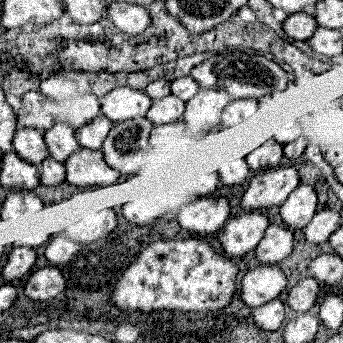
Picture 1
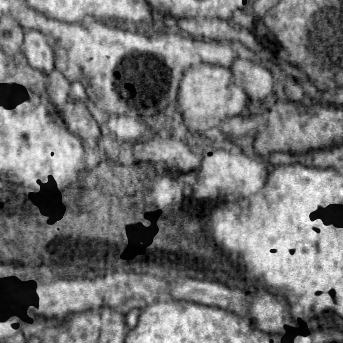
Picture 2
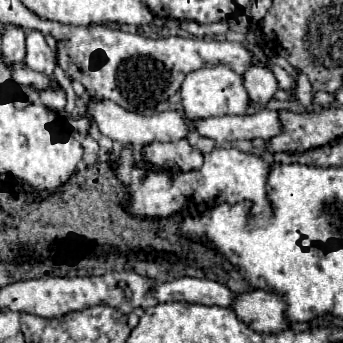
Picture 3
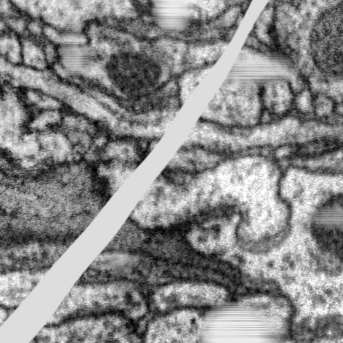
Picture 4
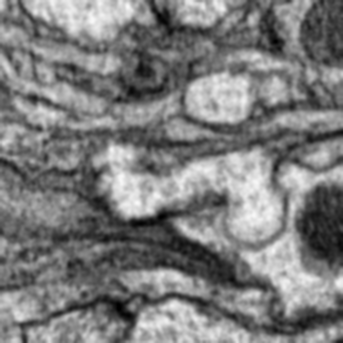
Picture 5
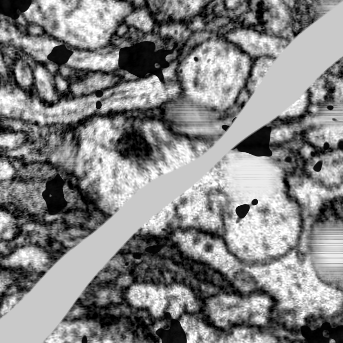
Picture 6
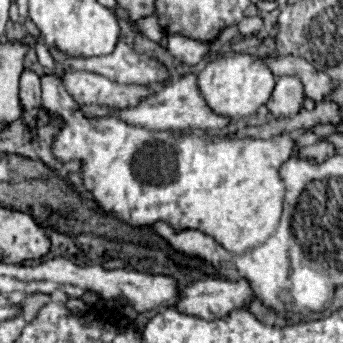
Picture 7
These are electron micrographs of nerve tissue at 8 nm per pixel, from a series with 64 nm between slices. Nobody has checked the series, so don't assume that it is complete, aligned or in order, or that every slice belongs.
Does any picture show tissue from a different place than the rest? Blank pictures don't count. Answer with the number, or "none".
1

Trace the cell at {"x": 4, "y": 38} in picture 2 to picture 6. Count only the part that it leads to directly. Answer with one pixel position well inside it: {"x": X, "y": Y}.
{"x": 24, "y": 77}

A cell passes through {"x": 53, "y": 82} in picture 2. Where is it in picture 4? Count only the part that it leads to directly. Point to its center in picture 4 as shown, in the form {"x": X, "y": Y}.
{"x": 34, "y": 103}

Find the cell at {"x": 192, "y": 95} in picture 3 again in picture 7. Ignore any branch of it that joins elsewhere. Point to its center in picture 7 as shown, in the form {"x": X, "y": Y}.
{"x": 235, "y": 87}

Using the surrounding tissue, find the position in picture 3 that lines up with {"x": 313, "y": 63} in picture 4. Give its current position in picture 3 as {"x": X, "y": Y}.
{"x": 303, "y": 57}

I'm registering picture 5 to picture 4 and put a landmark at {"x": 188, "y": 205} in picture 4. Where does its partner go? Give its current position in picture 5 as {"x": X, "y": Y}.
{"x": 176, "y": 195}

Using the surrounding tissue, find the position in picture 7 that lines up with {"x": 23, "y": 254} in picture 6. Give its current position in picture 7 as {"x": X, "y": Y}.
{"x": 47, "y": 271}

